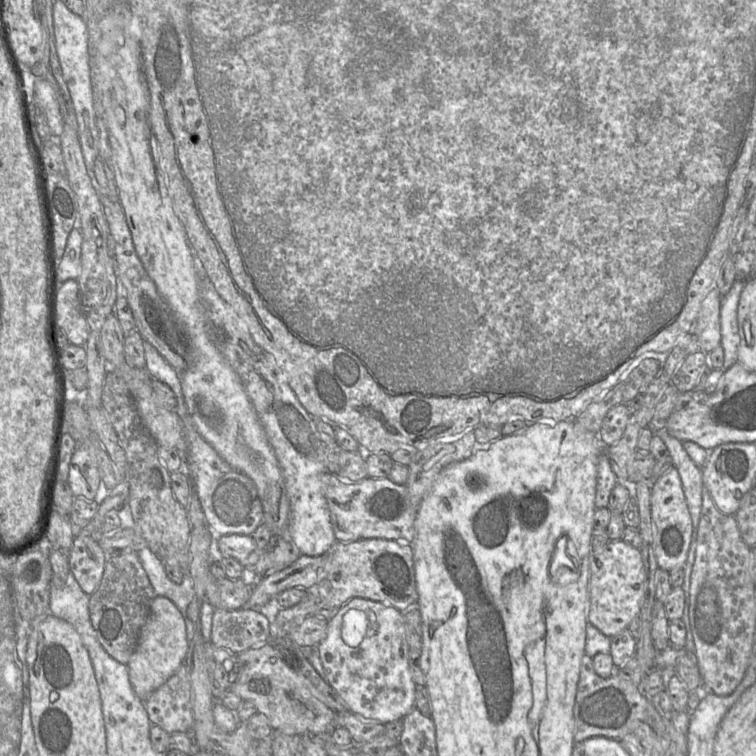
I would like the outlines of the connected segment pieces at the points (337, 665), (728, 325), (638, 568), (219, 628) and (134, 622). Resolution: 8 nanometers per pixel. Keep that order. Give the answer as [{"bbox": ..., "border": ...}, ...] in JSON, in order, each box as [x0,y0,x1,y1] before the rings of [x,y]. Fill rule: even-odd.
[{"bbox":[317,597,417,724],"border":[[[360,597],[350,599],[329,620],[326,637],[317,645],[317,650],[327,682],[342,698],[348,711],[385,724],[402,720],[415,707],[417,686],[409,667],[407,630],[398,609]]]},{"bbox":[720,280,745,373],"border":[[[736,280],[720,303],[720,335],[724,352],[723,373],[737,362],[739,335],[737,328],[737,307],[745,282]]]},{"bbox":[587,540,645,638],"border":[[[610,540],[599,554],[590,552],[589,607],[587,623],[591,623],[602,634],[612,638],[627,629],[630,622],[639,615],[645,590],[645,568],[639,549],[623,540]]]},{"bbox":[210,608,270,654],"border":[[[215,608],[210,641],[217,647],[239,654],[267,643],[270,624],[258,610]]]},{"bbox":[89,551,156,662],"border":[[[136,551],[107,559],[101,583],[90,596],[89,613],[99,642],[118,662],[129,662],[156,596]]]}]

